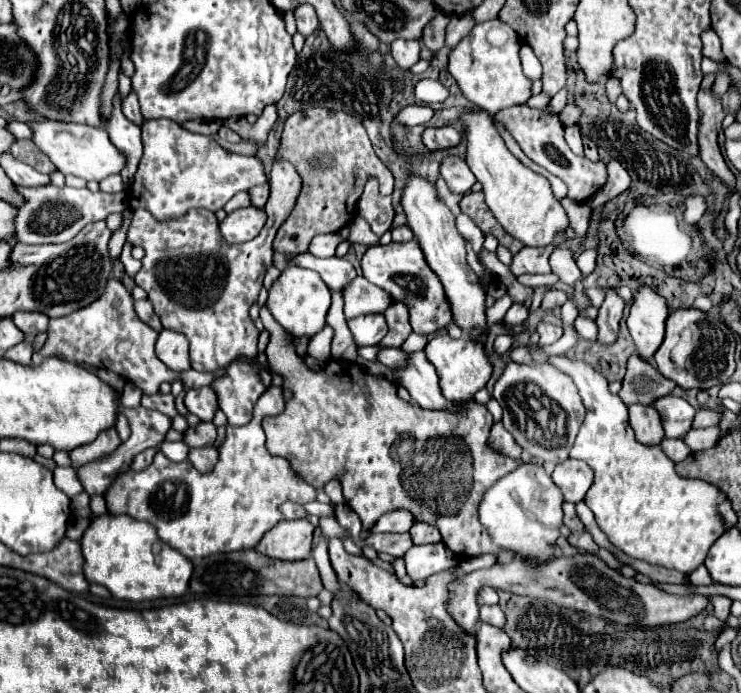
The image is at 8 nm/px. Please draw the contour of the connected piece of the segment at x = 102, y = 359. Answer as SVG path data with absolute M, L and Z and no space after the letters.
M113 277L107 281L107 291L95 303L67 317L51 319L47 333L49 337L45 345L33 353L33 365L41 365L47 357L59 357L75 365L85 363L95 369L109 369L141 389L143 395L155 395L163 381L173 383L184 377L182 372L171 371L159 361L155 355L157 333L137 317L133 311L131 293Z

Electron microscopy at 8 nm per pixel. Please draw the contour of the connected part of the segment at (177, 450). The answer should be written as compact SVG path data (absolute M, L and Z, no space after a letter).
M165 441L165 443L159 445L159 449L161 449L161 453L165 453L171 461L188 460L190 448L187 447L183 441L177 441L177 443L169 443L169 441Z

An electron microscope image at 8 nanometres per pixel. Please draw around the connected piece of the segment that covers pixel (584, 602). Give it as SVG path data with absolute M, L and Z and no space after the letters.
M577 553L573 557L555 555L545 563L533 563L533 559L521 559L519 555L509 565L493 565L489 569L467 573L461 583L453 583L453 599L449 601L449 615L461 623L463 631L475 631L477 627L477 591L481 587L495 587L515 595L527 595L533 599L547 599L563 607L593 613L623 625L647 625L657 627L665 623L679 623L695 617L707 607L703 595L673 595L655 585L645 585L635 579L623 577L619 571L607 567L599 557L589 553Z

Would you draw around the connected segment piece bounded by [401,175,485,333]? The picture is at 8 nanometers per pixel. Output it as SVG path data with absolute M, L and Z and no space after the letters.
M409 175L405 181L405 187L401 191L401 207L407 217L407 225L415 233L417 241L421 243L421 249L425 251L427 263L431 269L439 275L445 295L451 303L455 325L459 325L465 333L471 331L471 327L485 327L485 293L481 285L477 283L475 273L465 261L465 239L455 227L455 217L449 211L449 207L437 197L435 183L427 181L419 175Z

